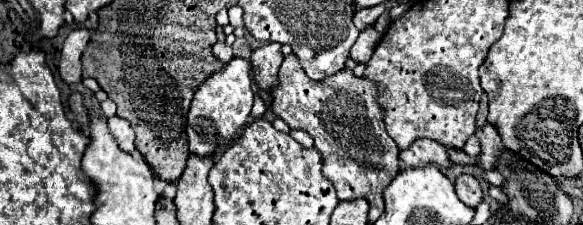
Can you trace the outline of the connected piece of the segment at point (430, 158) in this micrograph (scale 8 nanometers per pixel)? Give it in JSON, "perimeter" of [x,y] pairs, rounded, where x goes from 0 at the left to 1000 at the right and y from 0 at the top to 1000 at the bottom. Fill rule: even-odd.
{"perimeter":[[[720,613],[714,622],[700,667],[686,676],[686,711],[693,711],[703,747],[717,747],[717,738],[758,738],[758,747],[772,747],[775,720],[765,684],[765,658],[758,640],[748,640],[744,622],[731,622]]]}

